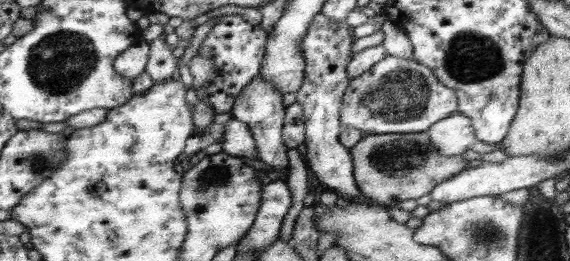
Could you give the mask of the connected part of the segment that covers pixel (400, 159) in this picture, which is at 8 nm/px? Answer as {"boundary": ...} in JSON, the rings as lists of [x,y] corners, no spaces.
{"boundary":[[[427,132],[367,134],[351,150],[354,159],[354,176],[365,200],[380,206],[396,206],[406,199],[418,199],[433,191],[436,185],[450,179],[467,168],[463,155],[452,157],[440,154],[432,145]]]}

